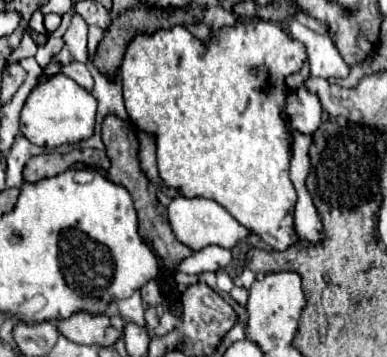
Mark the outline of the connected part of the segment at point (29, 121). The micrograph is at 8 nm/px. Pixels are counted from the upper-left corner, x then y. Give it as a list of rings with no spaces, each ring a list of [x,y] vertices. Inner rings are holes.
[[[58,73],[32,89],[22,109],[20,129],[32,143],[52,149],[62,143],[78,143],[92,137],[94,119],[96,119],[96,99],[76,81]]]

